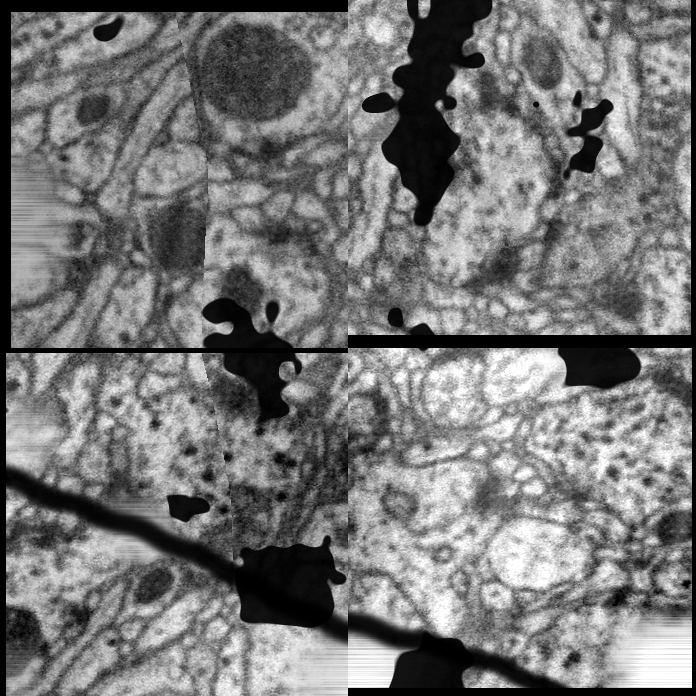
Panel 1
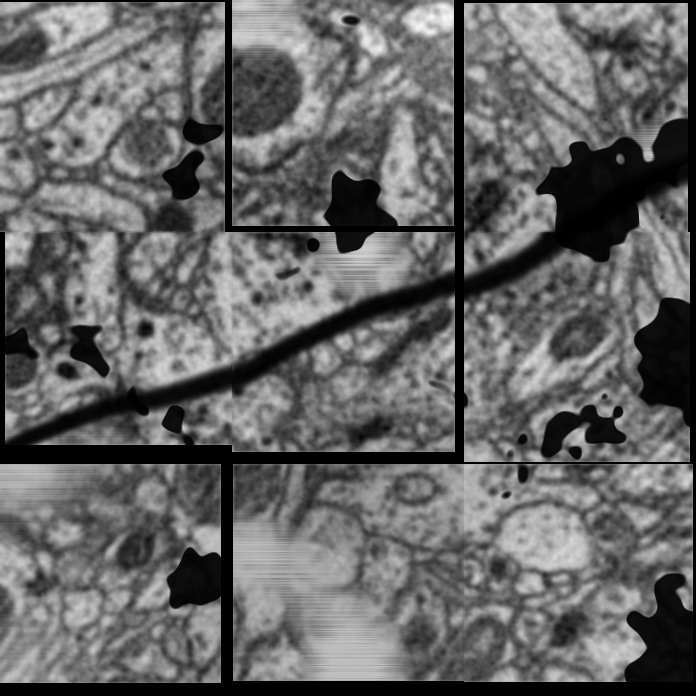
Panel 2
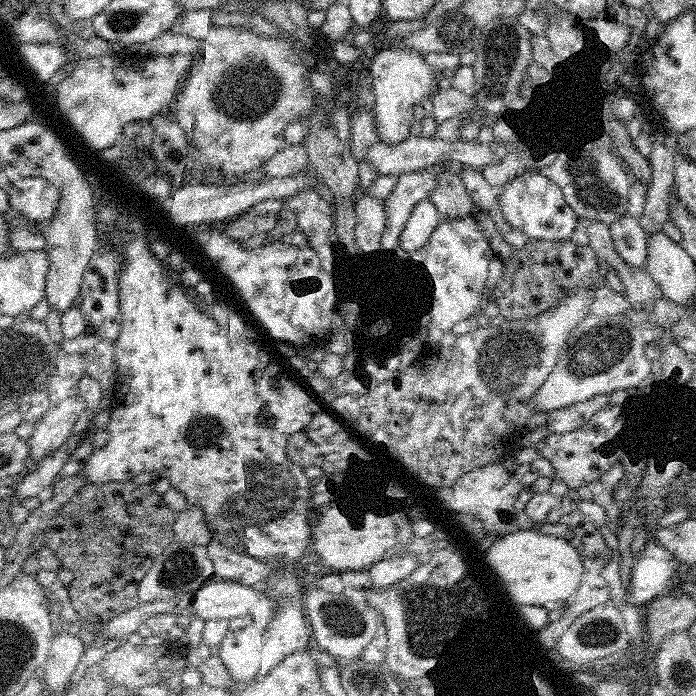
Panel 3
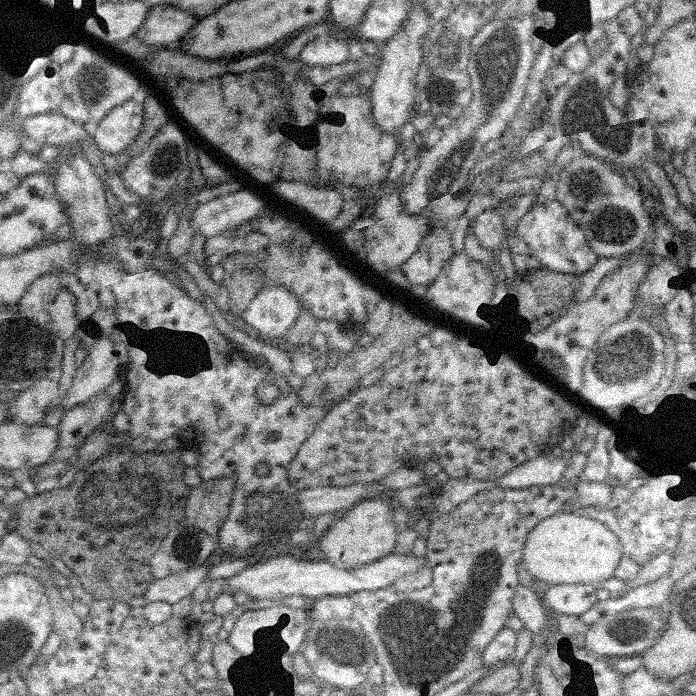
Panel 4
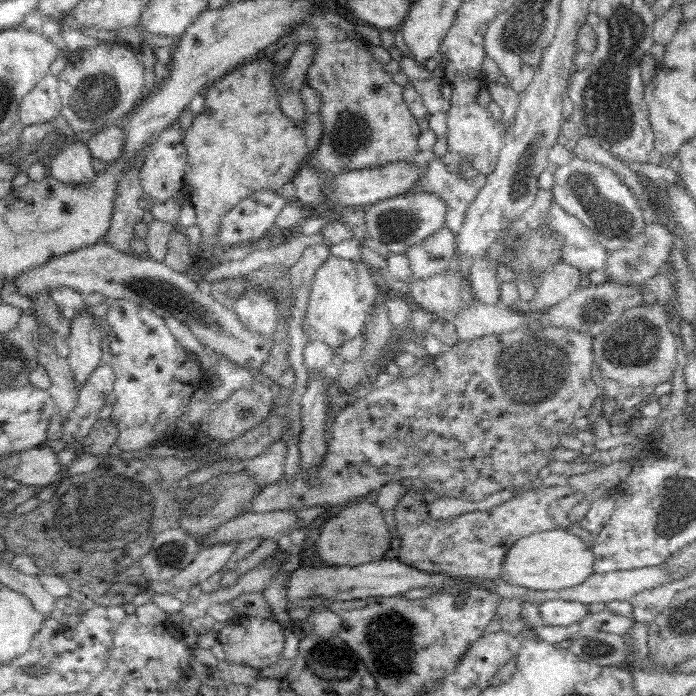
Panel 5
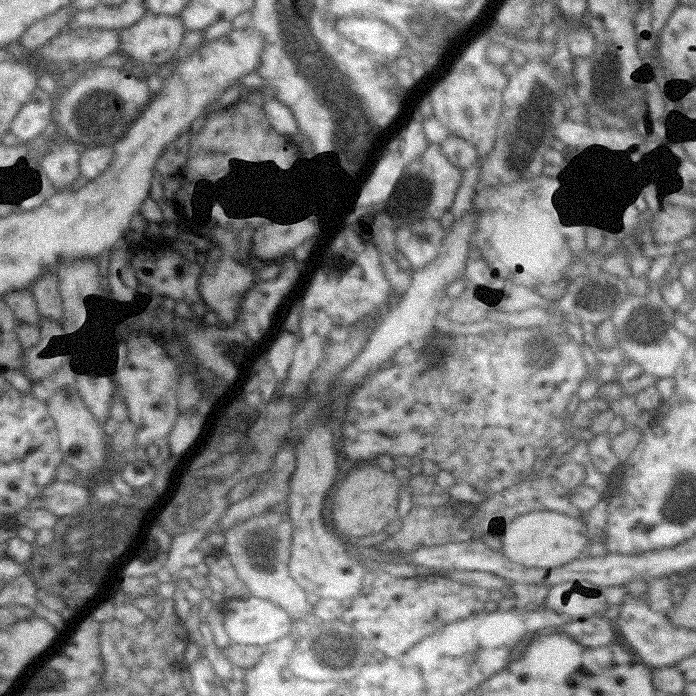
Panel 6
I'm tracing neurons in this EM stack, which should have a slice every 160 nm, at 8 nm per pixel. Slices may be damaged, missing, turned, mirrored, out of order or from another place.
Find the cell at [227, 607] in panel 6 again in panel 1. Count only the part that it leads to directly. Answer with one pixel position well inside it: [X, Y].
[230, 686]

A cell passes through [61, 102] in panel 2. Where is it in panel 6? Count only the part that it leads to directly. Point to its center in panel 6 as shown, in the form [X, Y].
[36, 116]

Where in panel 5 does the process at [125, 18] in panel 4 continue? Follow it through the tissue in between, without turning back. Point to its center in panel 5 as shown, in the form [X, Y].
[106, 9]

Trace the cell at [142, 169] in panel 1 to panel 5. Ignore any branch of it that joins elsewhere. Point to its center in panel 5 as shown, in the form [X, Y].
[109, 145]

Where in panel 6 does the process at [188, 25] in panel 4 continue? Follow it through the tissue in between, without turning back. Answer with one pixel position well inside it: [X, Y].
[156, 39]

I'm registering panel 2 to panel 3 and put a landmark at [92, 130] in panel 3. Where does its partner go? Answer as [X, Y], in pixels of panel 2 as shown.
[114, 104]

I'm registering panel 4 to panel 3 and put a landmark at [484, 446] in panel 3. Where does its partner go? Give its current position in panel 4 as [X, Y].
[529, 424]

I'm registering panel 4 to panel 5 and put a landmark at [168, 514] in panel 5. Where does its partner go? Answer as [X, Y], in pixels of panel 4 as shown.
[185, 502]

